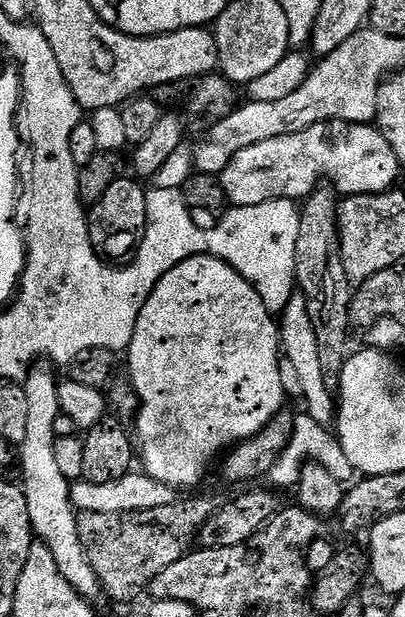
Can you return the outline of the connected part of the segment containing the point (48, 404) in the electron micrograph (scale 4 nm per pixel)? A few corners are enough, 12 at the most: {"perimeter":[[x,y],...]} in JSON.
{"perimeter":[[59,377],[24,378],[20,480],[36,540],[79,595],[102,596],[55,463]]}

